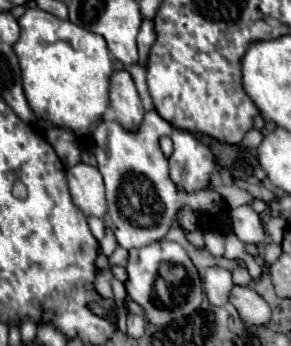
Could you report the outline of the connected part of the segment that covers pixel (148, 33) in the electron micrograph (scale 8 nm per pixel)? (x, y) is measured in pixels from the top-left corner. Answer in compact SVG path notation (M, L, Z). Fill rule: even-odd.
M144 20L142 22L142 28L140 28L140 34L138 34L138 52L140 52L138 64L140 66L146 66L146 60L148 60L150 48L152 48L152 42L156 42L156 30L152 26L152 20Z

